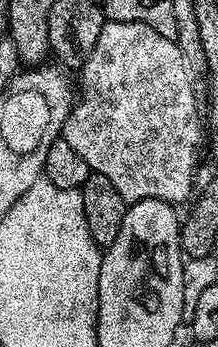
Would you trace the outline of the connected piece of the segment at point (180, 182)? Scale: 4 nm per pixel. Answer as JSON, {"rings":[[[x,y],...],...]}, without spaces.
{"rings":[[[108,20],[102,28],[102,36],[98,36],[98,44],[94,44],[94,52],[90,52],[90,56],[79,71],[81,74],[80,86],[78,82],[78,97],[72,103],[72,111],[64,125],[62,137],[66,140],[66,144],[70,144],[70,148],[74,148],[74,152],[78,152],[78,156],[82,156],[82,160],[86,160],[89,171],[106,176],[106,180],[110,180],[110,184],[118,188],[118,196],[122,196],[129,204],[147,198],[179,204],[178,202],[184,201],[187,203],[193,197],[192,181],[196,178],[196,149],[199,146],[201,149],[202,146],[202,110],[201,107],[200,110],[196,107],[196,78],[192,75],[191,64],[193,65],[189,55],[182,52],[175,38],[167,38],[162,36],[162,32],[154,32],[154,28],[150,28],[144,22]]]}

